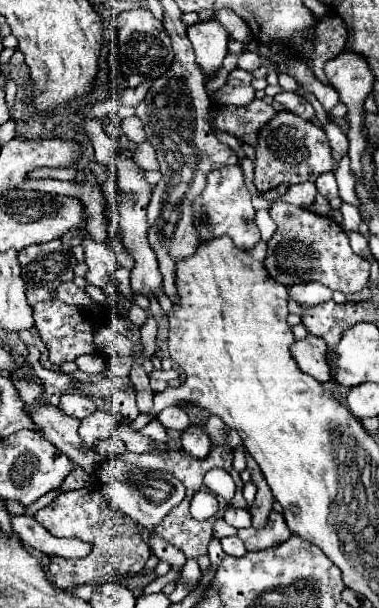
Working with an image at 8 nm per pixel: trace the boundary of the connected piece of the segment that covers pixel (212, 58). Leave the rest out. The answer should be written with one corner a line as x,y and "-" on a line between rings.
213,18
207,22
199,22
189,26
187,36
191,40
195,52
195,64
203,74
213,74
221,68
223,58
227,56
227,30

